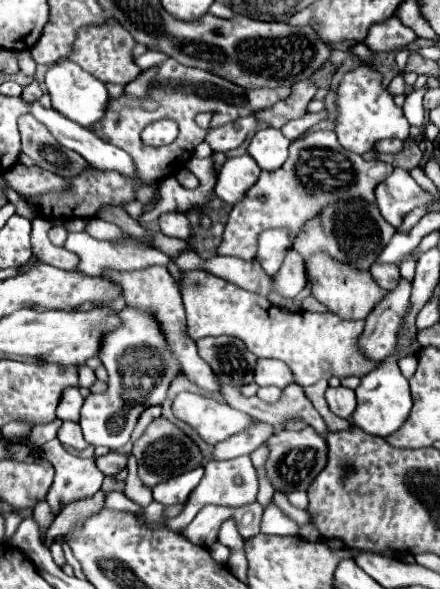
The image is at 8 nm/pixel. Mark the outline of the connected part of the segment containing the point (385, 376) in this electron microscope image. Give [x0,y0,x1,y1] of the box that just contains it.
[352,344,412,438]

